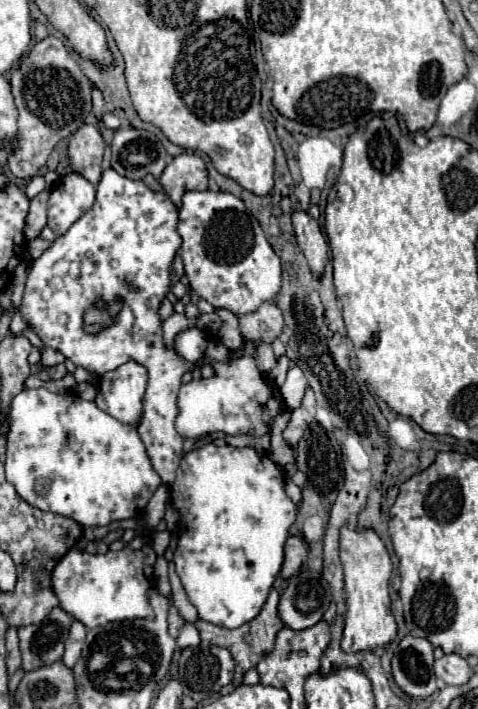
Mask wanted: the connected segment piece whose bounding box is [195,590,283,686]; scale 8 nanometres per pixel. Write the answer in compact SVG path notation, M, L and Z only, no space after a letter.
M271 590L265 606L261 608L261 612L247 624L239 626L239 628L233 628L233 630L227 630L227 628L219 628L215 624L209 624L209 622L203 622L203 620L197 620L195 622L195 628L201 632L201 638L209 644L217 644L221 648L227 648L231 652L231 656L235 658L237 666L235 666L235 678L233 678L233 684L239 686L243 682L243 674L249 670L249 668L255 668L259 658L267 652L271 652L271 646L275 642L275 634L283 628L283 622L277 614L277 604L279 604L279 592L277 590Z

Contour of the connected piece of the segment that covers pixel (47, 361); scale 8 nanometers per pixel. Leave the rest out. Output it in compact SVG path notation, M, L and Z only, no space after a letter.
M43 348L43 352L41 352L41 364L43 366L57 366L57 364L61 364L61 362L65 362L65 358L63 358L63 354L59 352L59 350L53 350L53 348Z

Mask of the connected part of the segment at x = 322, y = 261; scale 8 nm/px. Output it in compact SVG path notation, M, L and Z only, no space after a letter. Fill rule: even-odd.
M295 212L293 230L295 230L297 244L309 262L313 276L321 278L325 272L327 258L329 258L329 246L325 242L325 236L321 234L319 224L307 212Z

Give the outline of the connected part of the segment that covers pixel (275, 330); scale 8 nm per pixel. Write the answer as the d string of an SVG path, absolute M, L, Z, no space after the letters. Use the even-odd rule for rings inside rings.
M263 302L255 314L239 316L239 328L245 340L269 344L283 332L283 314L273 302Z

